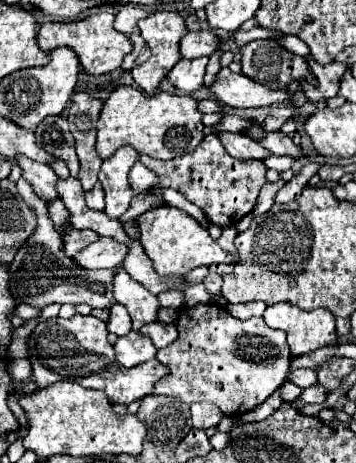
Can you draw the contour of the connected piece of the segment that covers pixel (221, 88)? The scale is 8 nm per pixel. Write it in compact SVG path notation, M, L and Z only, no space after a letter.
M227 67L219 71L215 85L211 85L211 91L231 107L265 107L273 103L293 103L293 99L289 97L289 87L273 91L245 75L231 73Z

